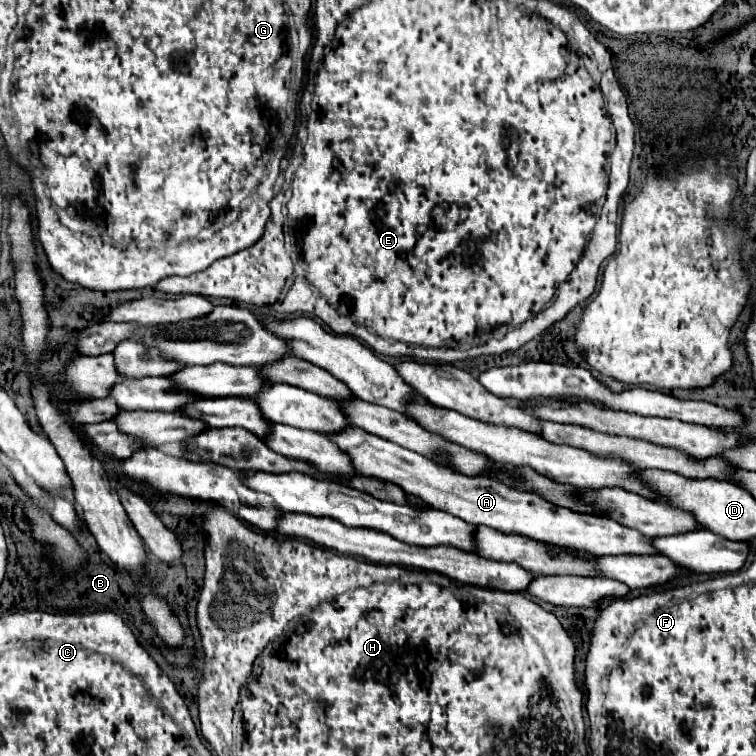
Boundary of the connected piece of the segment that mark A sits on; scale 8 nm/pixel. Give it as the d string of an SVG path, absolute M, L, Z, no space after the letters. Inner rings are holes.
M348 426L348 430L340 430L340 434L324 434L324 436L332 438L332 442L336 442L336 446L340 446L340 450L344 450L344 454L352 458L352 466L358 474L394 482L402 486L406 494L418 496L422 502L430 504L432 508L450 512L470 524L484 524L494 530L524 534L538 542L550 542L550 544L582 550L594 556L656 552L648 542L648 536L624 528L622 524L610 518L596 516L596 514L576 514L574 510L564 510L562 506L552 506L552 502L544 502L544 498L540 498L538 494L520 492L516 488L508 488L488 478L468 478L450 468L446 470L444 466L436 466L436 462L432 462L430 458L424 458L422 454L414 454L412 450L396 446L356 426Z

